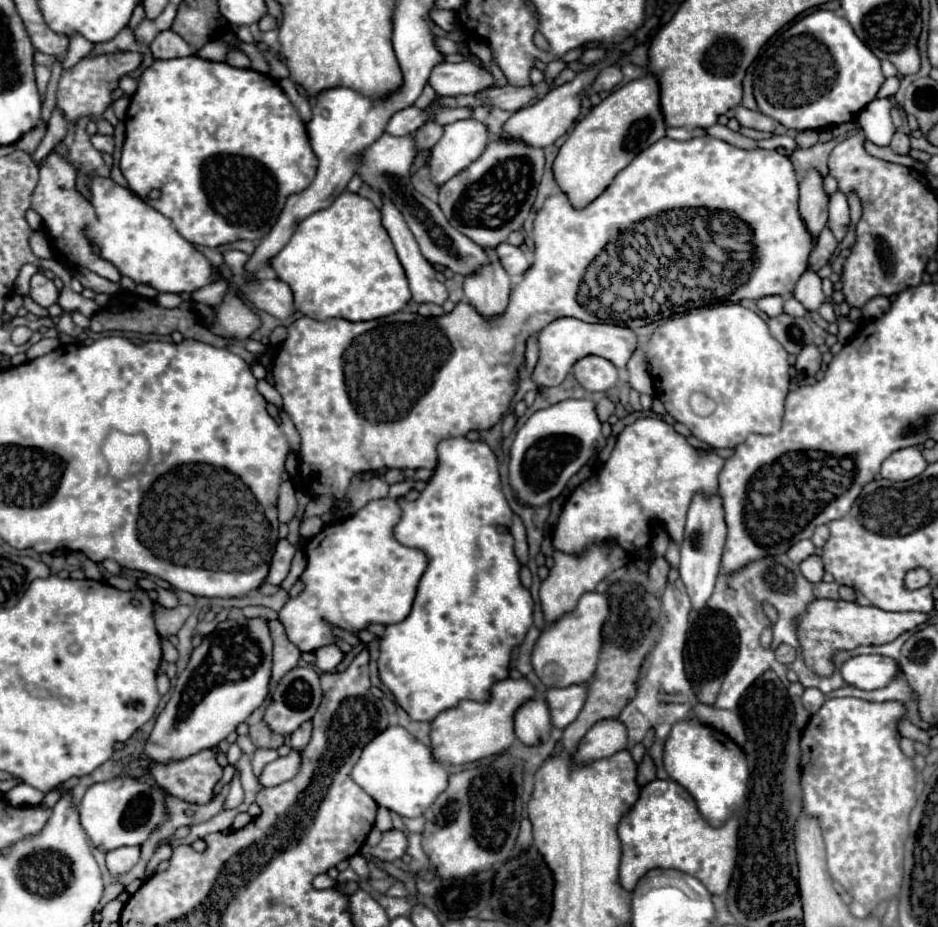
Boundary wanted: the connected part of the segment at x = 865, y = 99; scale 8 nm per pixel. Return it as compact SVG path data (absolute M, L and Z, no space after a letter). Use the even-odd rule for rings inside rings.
M815 11L801 17L767 43L757 61L753 69L757 109L797 131L855 121L885 81L881 61L855 37L851 25L833 11Z

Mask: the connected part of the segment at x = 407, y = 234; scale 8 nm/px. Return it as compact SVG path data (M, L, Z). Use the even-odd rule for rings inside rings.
M381 197L383 205L381 205L381 217L383 217L383 227L387 229L393 245L395 245L395 251L399 255L399 261L405 269L405 275L409 279L409 287L411 287L411 293L413 293L413 301L415 303L437 303L437 305L443 305L447 301L447 289L443 283L439 283L435 279L435 271L431 267L431 263L423 257L411 229L407 229L407 223L403 221L403 215L399 213L397 205L389 199L389 197Z

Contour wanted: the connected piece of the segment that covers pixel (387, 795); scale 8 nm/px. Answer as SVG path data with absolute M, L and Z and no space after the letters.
M389 727L379 733L363 749L361 759L353 769L353 781L367 791L377 805L409 819L421 817L425 809L431 807L435 797L439 797L439 793L447 787L447 777L449 771L433 759L431 749L403 727Z

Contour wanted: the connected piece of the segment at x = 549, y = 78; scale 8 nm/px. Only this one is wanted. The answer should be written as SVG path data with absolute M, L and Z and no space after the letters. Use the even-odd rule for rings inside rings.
M561 60L552 61L549 64L547 64L546 69L544 71L544 75L545 75L546 82L549 84L549 90L555 88L555 86L553 85L554 79L566 67L567 64Z

